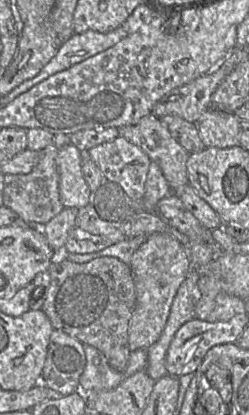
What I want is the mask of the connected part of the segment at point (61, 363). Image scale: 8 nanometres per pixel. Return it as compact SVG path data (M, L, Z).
M54 329L40 382L60 396L78 391L80 377L86 366L84 346L63 331Z

